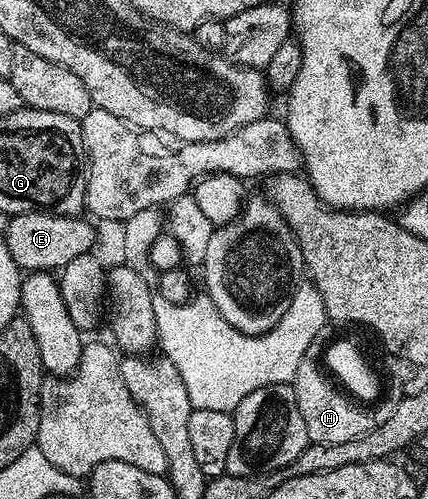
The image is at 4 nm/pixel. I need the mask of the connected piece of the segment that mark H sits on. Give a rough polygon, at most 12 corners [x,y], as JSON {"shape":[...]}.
{"shape":[[316,348],[291,382],[315,445],[359,439],[371,415],[327,381]]}

